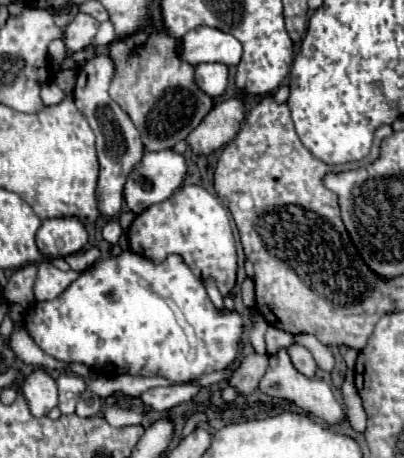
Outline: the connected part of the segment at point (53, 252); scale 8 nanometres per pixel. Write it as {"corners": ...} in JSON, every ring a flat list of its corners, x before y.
{"corners":[[76,217,46,219,36,233,36,245,44,259,74,255,86,245,86,241,88,233]]}

